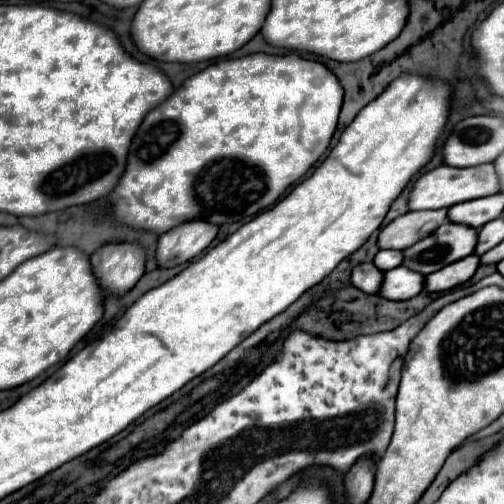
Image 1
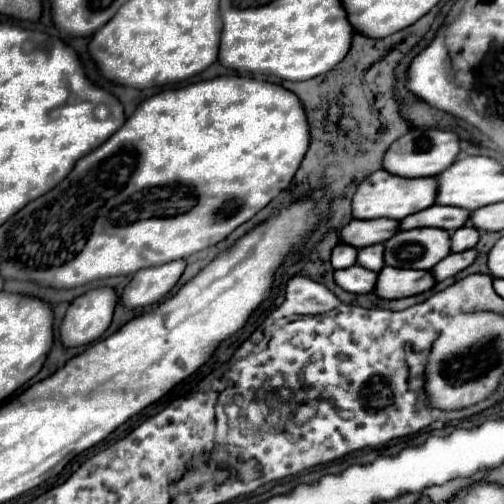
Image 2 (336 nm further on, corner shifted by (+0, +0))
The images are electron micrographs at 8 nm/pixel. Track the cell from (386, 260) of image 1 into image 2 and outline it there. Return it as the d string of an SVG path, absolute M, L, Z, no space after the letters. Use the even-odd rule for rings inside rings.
M374 244L374 246L366 246L362 250L358 250L358 258L356 264L372 270L372 272L380 272L384 266L384 246L382 244Z

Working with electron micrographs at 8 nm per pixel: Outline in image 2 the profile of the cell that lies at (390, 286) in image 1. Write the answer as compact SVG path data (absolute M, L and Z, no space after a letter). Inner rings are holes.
M354 264L346 270L334 270L334 282L346 290L346 292L352 292L352 294L366 294L366 292L372 292L374 290L374 284L376 284L376 274Z

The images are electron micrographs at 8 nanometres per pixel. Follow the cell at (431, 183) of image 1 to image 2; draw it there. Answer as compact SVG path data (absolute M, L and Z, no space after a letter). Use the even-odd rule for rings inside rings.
M378 170L360 182L352 198L352 216L358 220L372 220L372 218L402 220L410 214L416 214L432 206L434 198L436 198L436 178L412 178L410 180L410 178L402 178L402 176L394 176L384 170Z

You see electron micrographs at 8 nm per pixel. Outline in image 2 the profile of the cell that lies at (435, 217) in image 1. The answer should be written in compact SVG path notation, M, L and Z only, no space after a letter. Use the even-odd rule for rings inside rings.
M374 218L374 220L350 220L340 230L340 240L356 248L386 242L398 232L398 220Z

